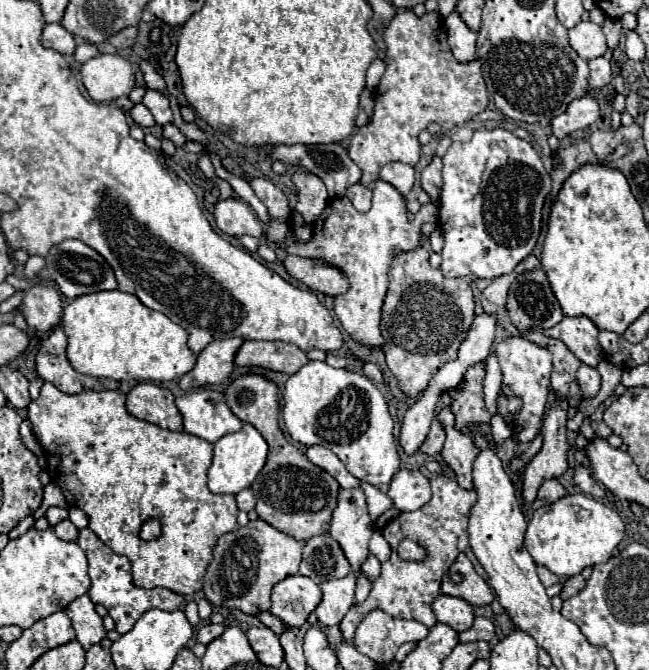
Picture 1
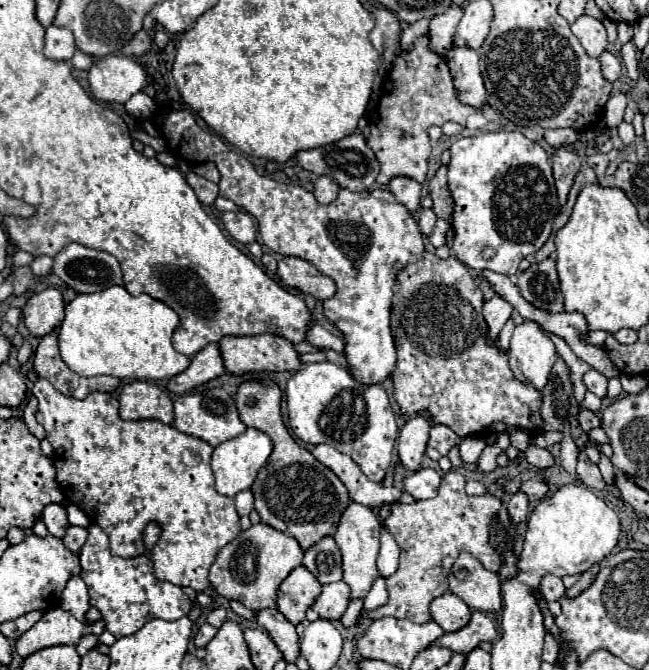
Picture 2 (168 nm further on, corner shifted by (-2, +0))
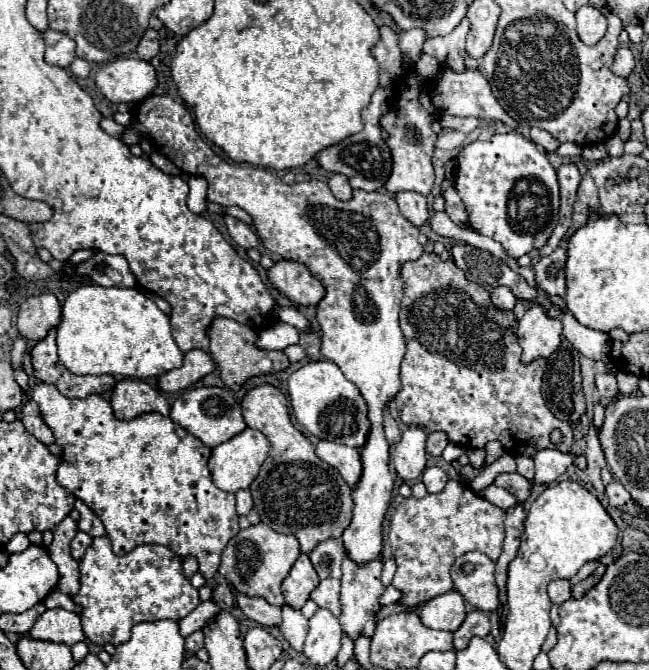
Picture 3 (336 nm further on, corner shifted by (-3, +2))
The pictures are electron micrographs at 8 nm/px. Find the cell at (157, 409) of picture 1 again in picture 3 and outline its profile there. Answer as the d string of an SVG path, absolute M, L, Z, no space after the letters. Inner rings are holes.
M122 379L112 393L112 409L118 419L134 419L142 413L160 413L170 415L170 405L160 391L152 389L148 383L138 379Z

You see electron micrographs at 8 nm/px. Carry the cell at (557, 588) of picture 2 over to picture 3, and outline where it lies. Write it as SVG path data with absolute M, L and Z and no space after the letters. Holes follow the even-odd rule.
M556 579L556 581L550 581L550 585L548 585L548 595L550 595L552 603L562 605L564 601L568 601L568 599L572 597L572 595L570 595L570 589L572 589L572 585L570 585L568 579Z

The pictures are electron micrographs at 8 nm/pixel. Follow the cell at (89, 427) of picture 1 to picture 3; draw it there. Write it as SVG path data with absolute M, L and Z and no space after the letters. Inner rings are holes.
M38 381L32 387L32 399L38 403L42 419L52 429L56 443L62 447L62 463L56 473L58 483L100 517L106 535L112 541L112 551L124 555L138 545L158 543L172 549L180 559L196 557L198 573L210 581L218 571L220 553L240 531L234 495L220 491L212 483L212 473L208 469L210 449L192 433L172 423L170 417L160 413L144 413L130 421L120 421L114 417L110 401L102 395L68 399L60 395L54 385Z

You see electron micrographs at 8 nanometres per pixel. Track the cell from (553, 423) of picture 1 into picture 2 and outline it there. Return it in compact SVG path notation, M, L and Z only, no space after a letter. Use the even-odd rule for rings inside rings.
M517 491L511 497L511 501L507 505L507 511L509 511L509 517L511 517L513 525L519 525L521 521L525 521L527 519L527 511L529 511L529 499L527 499L527 495Z

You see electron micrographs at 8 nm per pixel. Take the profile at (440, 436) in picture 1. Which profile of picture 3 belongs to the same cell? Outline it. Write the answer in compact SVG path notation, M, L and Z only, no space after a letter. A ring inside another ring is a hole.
M434 431L434 433L428 433L428 441L426 441L426 451L430 453L430 455L442 455L442 451L444 451L444 447L448 445L448 437L446 437L446 433L442 433L442 431Z

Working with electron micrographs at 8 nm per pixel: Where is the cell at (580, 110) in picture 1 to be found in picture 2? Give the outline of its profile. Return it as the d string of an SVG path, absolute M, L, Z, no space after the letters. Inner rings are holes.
M547 129L545 131L545 141L551 145L551 147L567 147L567 145L573 145L577 139L579 139L579 133L577 131L571 131L571 129Z

